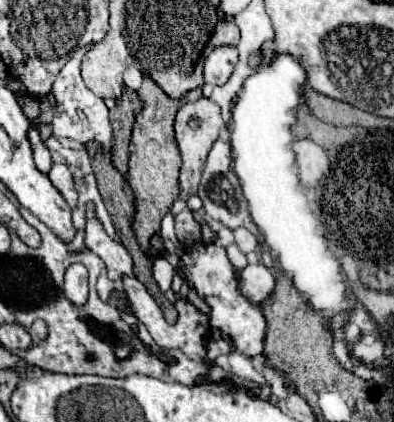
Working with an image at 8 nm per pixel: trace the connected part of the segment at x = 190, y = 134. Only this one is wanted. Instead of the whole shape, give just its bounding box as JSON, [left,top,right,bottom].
[174,99,224,195]

